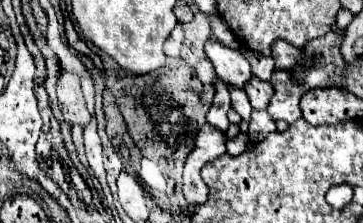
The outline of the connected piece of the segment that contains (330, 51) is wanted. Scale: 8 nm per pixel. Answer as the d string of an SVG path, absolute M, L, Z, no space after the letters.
M332 32L332 34L318 38L316 42L308 42L304 46L304 62L294 66L292 72L274 72L272 86L276 92L270 98L270 104L266 108L266 112L270 114L274 122L284 120L286 124L292 124L294 120L298 120L302 116L302 112L298 110L298 98L302 98L302 94L306 94L308 90L320 88L320 86L342 84L342 68L346 62L338 54L338 42L342 42L342 32L340 34Z

